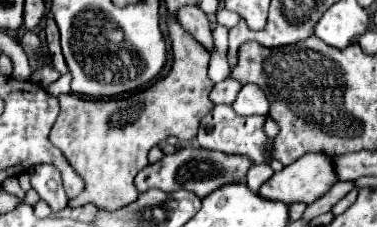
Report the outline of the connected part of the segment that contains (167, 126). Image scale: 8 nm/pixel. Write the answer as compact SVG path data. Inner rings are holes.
M169 20L169 38L173 64L167 76L159 78L145 90L135 90L127 96L109 100L85 100L77 94L59 94L61 112L51 128L51 140L85 180L85 190L69 200L69 206L83 206L87 202L97 208L115 210L131 204L139 192L133 184L139 170L143 170L149 160L147 154L153 146L161 144L169 136L189 142L197 136L201 118L213 110L209 100L209 90L213 82L207 78L209 52L195 42L179 22ZM109 122L127 122L125 126L109 126Z

